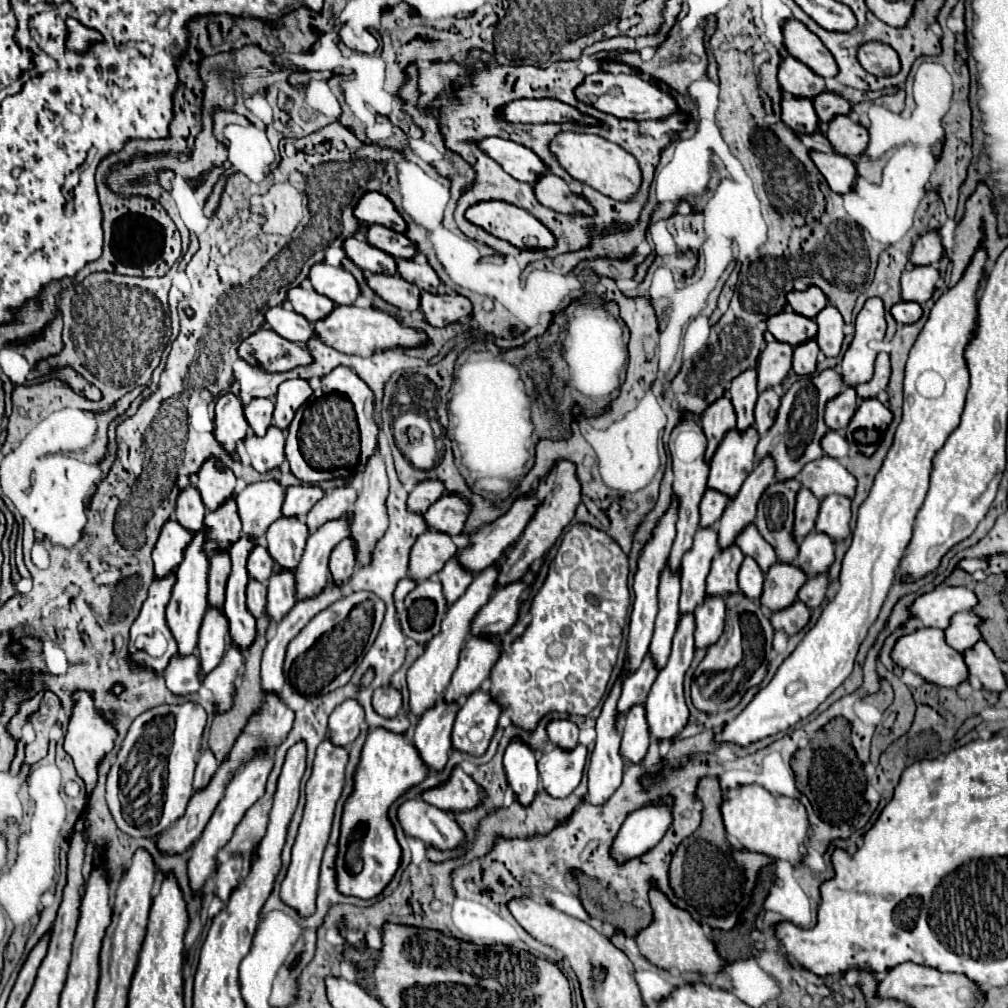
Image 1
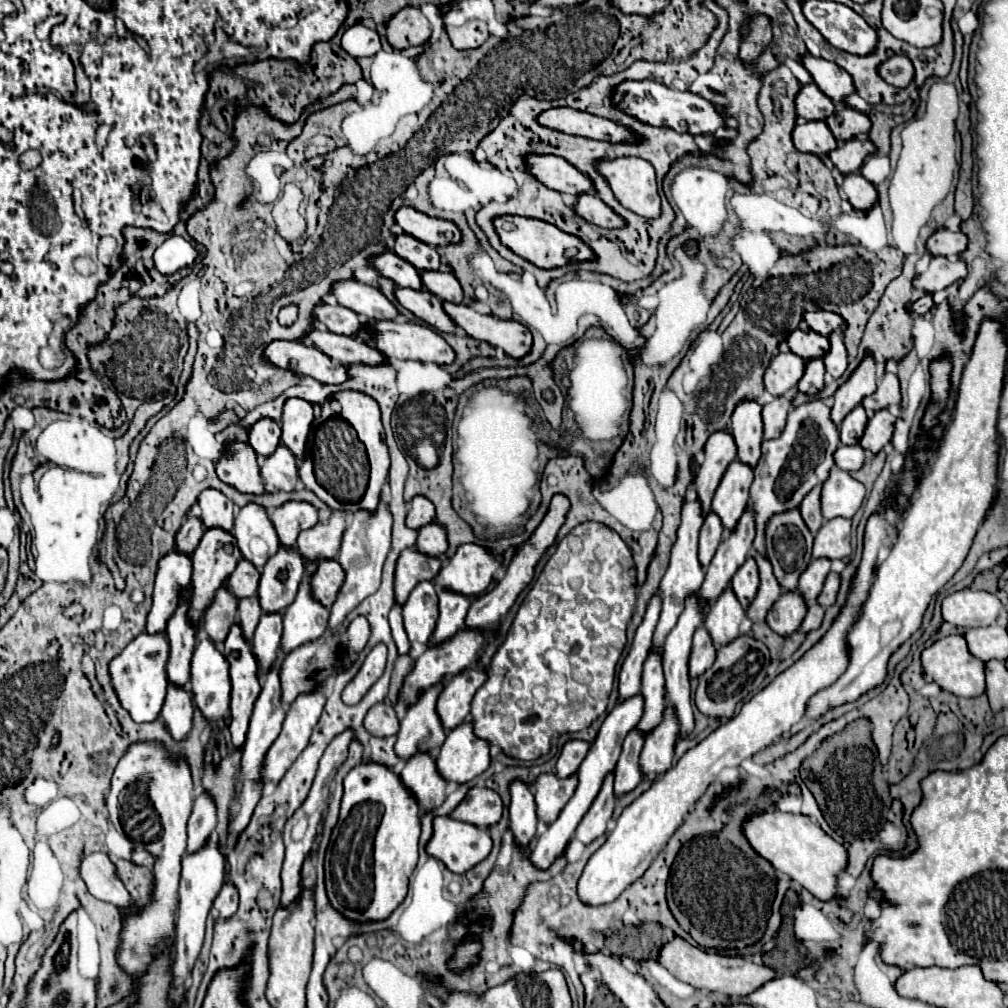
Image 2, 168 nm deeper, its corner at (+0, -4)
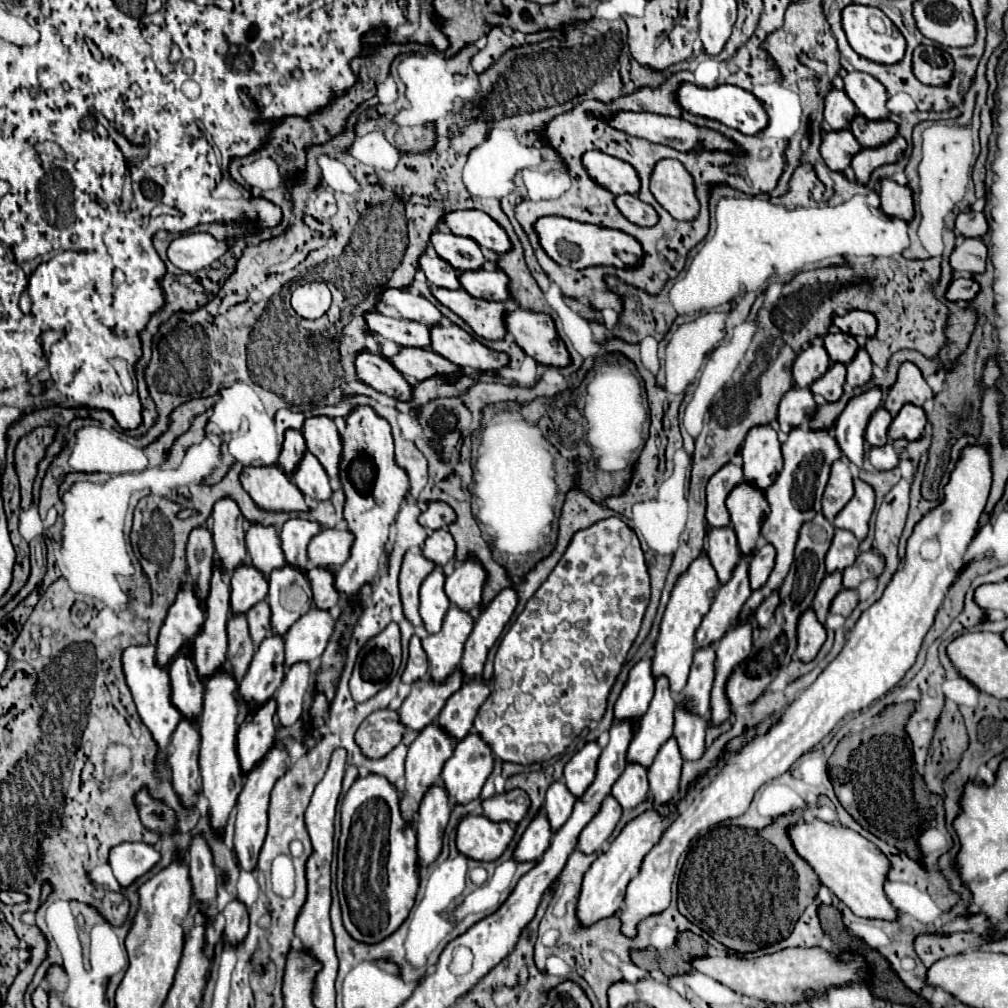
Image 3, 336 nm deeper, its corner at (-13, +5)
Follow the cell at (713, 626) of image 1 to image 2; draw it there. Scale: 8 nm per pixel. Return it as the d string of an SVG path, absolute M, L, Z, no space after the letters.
M698 628L692 640L692 650L690 650L690 660L688 660L688 674L690 678L702 676L716 660L716 648L710 640L710 634L706 628Z

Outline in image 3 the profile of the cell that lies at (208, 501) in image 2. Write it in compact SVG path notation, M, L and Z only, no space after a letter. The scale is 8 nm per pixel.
M223 497L213 507L213 519L215 519L215 525L213 525L215 549L217 549L219 559L223 563L223 571L227 575L231 575L231 571L239 563L245 563L245 517L243 517L239 505L231 497Z

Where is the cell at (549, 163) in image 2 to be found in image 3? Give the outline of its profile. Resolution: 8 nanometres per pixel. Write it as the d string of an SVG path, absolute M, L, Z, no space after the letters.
M587 151L583 153L581 163L587 175L599 187L611 191L613 195L621 195L621 193L635 195L639 191L637 171L629 163L623 163L621 159L615 159L601 151Z

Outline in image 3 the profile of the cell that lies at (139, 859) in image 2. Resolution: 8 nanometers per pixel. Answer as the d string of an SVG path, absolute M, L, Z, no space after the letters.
M121 843L111 849L109 863L119 885L131 885L161 859L159 851L147 843Z

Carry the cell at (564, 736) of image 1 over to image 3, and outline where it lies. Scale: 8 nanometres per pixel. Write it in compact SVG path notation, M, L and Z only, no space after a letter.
M589 741L585 743L585 747L575 753L569 763L565 765L565 773L563 773L563 781L567 785L567 789L579 797L583 795L583 791L591 785L593 777L595 777L595 767L597 767L597 759L599 759L601 747L597 741Z

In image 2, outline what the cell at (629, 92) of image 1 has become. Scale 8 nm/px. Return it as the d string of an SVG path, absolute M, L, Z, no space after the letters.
M642 80L642 82L624 82L618 86L614 94L614 106L624 110L626 114L652 124L652 126L668 126L676 132L690 132L690 134L714 134L720 126L726 126L726 114L716 108L710 100L692 94L692 92L680 92L672 90L664 84L658 84L654 80Z

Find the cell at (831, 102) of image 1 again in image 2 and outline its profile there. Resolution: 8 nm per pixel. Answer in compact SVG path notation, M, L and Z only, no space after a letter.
M846 106L836 108L836 112L826 118L826 124L838 142L846 142L860 134L868 134L872 128L872 122L866 114Z

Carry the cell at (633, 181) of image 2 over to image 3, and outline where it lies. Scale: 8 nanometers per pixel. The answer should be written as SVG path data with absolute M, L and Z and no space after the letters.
M661 159L655 163L649 189L657 203L675 219L691 221L699 213L693 179L677 159Z

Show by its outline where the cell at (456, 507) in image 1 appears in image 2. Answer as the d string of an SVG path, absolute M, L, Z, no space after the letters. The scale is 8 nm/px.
M432 522L432 524L424 526L418 532L416 548L418 548L418 552L422 552L422 554L426 554L430 558L440 558L448 548L446 530L438 522Z

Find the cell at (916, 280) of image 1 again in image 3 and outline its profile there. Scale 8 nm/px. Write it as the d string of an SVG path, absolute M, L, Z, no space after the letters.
M965 239L959 243L951 257L949 263L955 273L983 273L985 271L985 259L987 259L987 247L983 245L981 239Z

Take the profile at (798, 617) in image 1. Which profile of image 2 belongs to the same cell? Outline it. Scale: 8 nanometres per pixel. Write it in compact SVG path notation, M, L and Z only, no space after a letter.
M812 602L808 606L808 612L806 612L806 618L802 622L802 632L810 632L810 630L816 630L820 628L824 620L824 608L818 604L818 602Z

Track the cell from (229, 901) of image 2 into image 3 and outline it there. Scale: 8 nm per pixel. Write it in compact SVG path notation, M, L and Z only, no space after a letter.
M231 899L227 903L223 915L225 915L223 939L229 941L229 943L241 943L243 935L247 935L247 927L249 927L247 905L241 903L239 899Z

